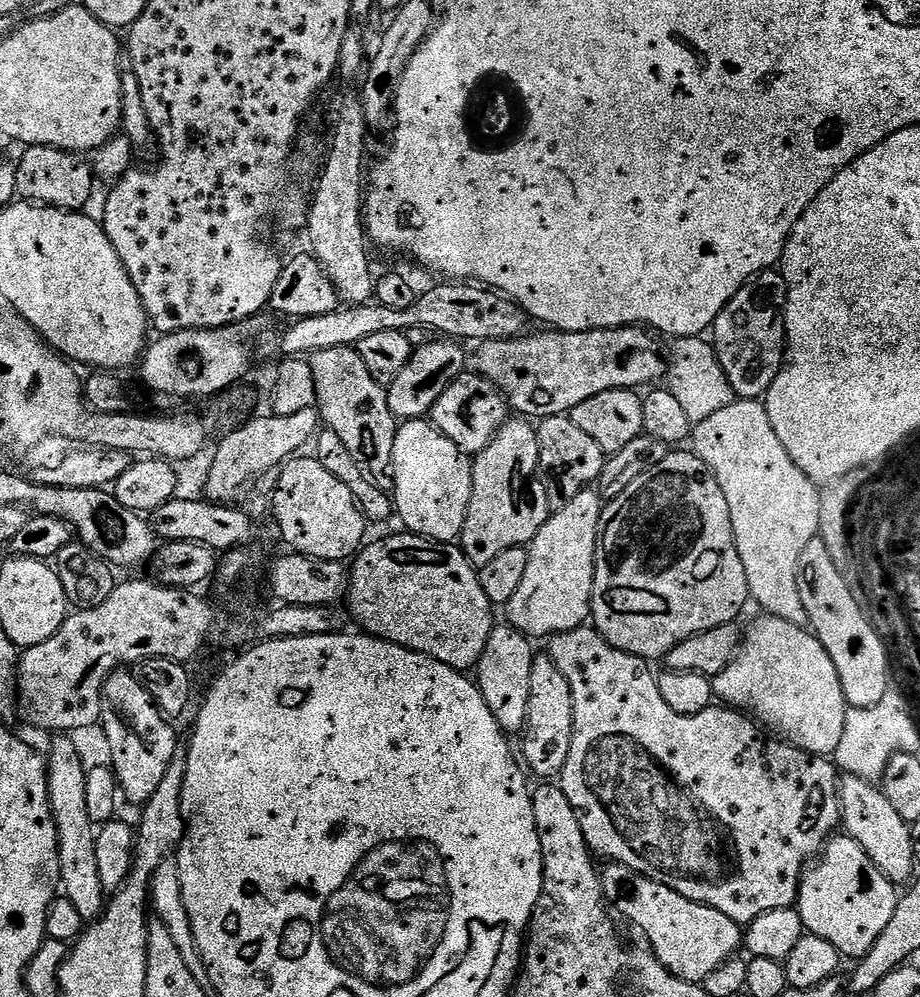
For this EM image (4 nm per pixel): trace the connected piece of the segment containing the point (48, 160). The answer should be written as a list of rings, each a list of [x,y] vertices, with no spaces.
[[[41,144],[25,147],[23,152],[24,157],[16,164],[16,194],[21,201],[46,208],[62,208],[65,212],[87,209],[92,200],[94,177],[91,163],[83,155]]]

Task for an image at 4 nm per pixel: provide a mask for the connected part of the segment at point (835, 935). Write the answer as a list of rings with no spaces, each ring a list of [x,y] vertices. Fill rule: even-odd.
[[[846,834],[833,835],[828,841],[822,855],[805,871],[804,879],[800,882],[800,899],[798,901],[798,911],[805,929],[811,935],[818,938],[826,938],[834,950],[838,950],[841,957],[859,958],[867,954],[870,946],[878,942],[882,935],[882,930],[886,930],[886,925],[890,923],[890,918],[896,909],[898,899],[897,885],[891,884],[870,862],[866,850],[858,842],[854,842]]]

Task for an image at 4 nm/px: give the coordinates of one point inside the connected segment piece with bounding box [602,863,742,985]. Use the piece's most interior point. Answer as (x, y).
(690, 940)

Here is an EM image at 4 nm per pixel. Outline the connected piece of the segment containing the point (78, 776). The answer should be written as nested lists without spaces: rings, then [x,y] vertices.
[[[60,734],[52,749],[46,752],[48,766],[48,801],[58,834],[59,891],[77,908],[86,922],[99,920],[106,907],[106,893],[98,874],[98,858],[94,854],[97,825],[86,811],[86,763],[76,749],[75,739]]]

